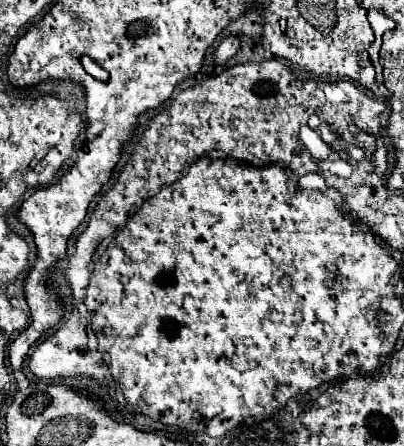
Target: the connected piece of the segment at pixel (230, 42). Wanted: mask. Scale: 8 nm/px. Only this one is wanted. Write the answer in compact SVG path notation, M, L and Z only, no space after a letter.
M229 35L229 37L225 37L219 45L217 45L217 49L215 49L215 53L213 53L213 61L215 61L215 65L225 65L237 51L239 51L239 37L233 37L233 35Z

